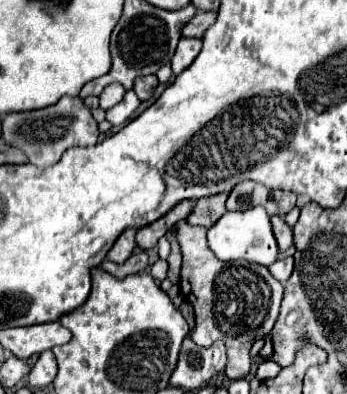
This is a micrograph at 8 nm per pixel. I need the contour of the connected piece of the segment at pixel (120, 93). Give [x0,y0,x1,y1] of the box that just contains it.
[100,83,126,111]

